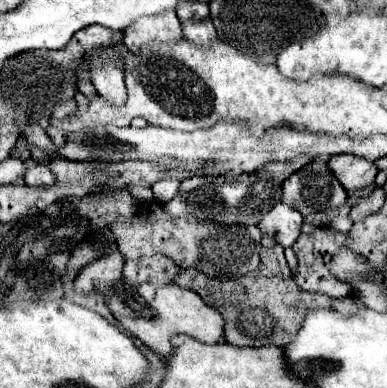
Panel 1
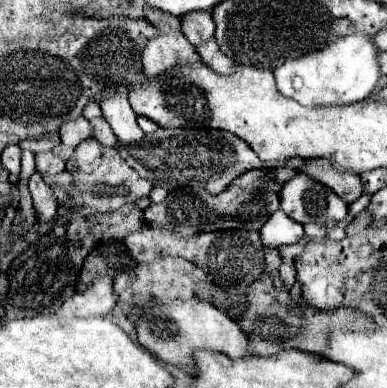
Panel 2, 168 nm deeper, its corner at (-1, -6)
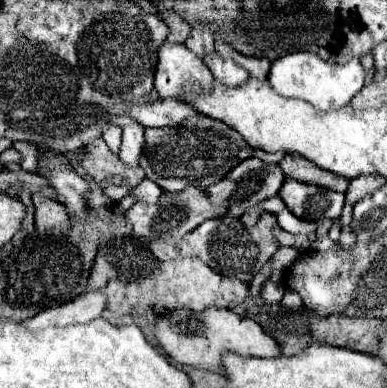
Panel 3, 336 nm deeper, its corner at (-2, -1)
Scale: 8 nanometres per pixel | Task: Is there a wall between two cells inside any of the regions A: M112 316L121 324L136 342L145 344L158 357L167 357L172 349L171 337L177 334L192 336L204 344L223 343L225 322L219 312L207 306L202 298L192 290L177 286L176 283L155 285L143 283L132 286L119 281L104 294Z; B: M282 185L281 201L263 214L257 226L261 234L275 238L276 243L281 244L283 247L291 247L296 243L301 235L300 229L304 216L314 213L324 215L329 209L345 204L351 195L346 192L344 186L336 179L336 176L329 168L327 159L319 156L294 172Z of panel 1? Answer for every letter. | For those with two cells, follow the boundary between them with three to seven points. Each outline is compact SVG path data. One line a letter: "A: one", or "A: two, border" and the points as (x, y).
A: one
B: two, border (280, 201), (291, 205), (302, 217)

